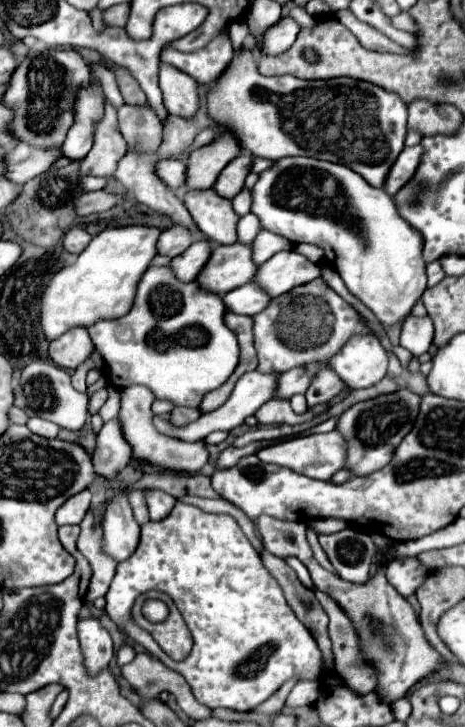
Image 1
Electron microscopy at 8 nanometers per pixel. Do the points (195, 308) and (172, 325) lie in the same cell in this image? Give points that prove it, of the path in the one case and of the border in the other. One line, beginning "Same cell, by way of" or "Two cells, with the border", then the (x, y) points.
Same cell, by way of (184, 318)

